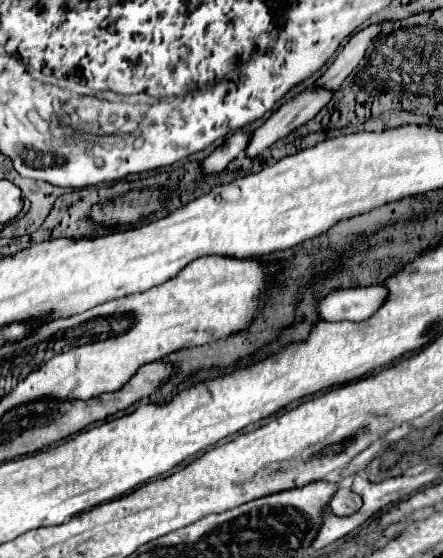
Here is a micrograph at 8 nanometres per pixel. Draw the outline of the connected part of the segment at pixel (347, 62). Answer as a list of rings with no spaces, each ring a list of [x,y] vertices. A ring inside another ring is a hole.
[[[373,23],[361,31],[357,31],[341,49],[341,53],[335,57],[335,61],[327,67],[327,71],[317,79],[315,85],[323,85],[323,87],[331,87],[333,91],[339,89],[339,85],[343,83],[343,79],[359,65],[359,61],[365,57],[367,47],[371,45],[371,41],[381,33],[383,23]]]

